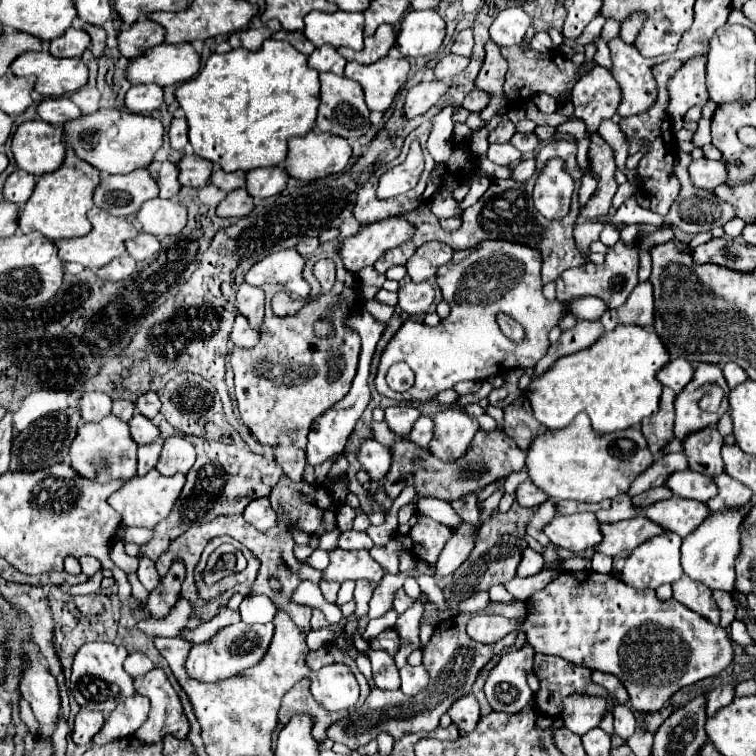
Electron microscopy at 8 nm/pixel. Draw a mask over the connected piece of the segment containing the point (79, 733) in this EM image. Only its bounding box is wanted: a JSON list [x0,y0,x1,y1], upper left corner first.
[71,709,105,745]

